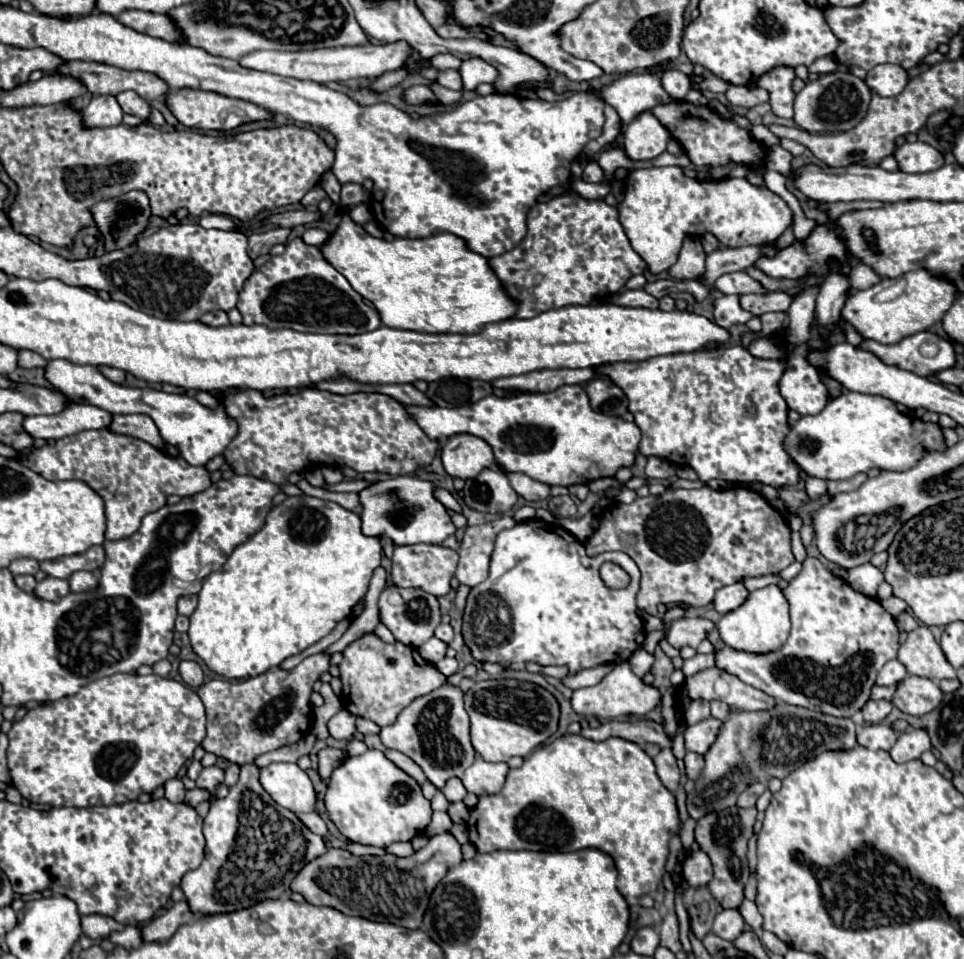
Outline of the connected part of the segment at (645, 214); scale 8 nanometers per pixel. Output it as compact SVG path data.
M681 167L631 171L625 181L625 197L617 205L617 211L631 247L643 257L651 273L667 271L677 261L683 239L689 235L711 233L723 247L745 247L771 243L793 225L789 205L767 187L737 177L697 181L687 177Z

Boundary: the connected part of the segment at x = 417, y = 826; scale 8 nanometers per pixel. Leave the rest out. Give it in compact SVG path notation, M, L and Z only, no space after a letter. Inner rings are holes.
M367 749L363 755L347 757L333 773L325 791L325 809L337 831L349 841L373 847L389 847L395 841L411 841L427 829L431 823L431 803L423 797L421 787L405 771L401 771L393 761L385 757L383 751ZM397 785L403 785L403 793L395 791Z

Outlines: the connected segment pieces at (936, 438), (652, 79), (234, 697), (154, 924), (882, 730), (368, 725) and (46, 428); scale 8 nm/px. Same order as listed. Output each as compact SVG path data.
M845 391L839 397L831 399L821 413L801 417L791 427L785 447L787 447L789 455L793 457L793 461L797 461L801 465L803 473L807 473L811 477L823 477L825 481L829 481L829 479L851 479L855 473L859 473L859 471L867 473L869 469L907 471L911 467L915 467L925 455L929 455L933 451L943 451L945 439L943 439L943 431L941 431L939 423L927 423L917 417L907 417L907 415L899 413L895 403L885 397Z
M627 73L627 75L621 75L617 77L611 85L605 85L601 91L599 91L599 97L603 101L607 101L617 113L619 117L625 121L625 123L631 123L639 113L643 113L645 109L653 109L657 105L665 105L665 103L675 103L679 99L673 99L661 85L661 79L657 75L651 75L651 73Z
M317 653L305 657L295 669L271 669L253 679L231 683L225 679L215 679L197 689L199 699L207 713L207 735L201 747L207 753L225 757L237 765L251 763L257 755L291 745L303 739L311 729L311 701L313 683L321 673L329 671L327 653Z
M179 901L167 913L155 917L151 923L145 923L141 927L141 937L143 937L143 941L149 941L149 943L169 941L181 925L191 923L193 919L195 919L195 915L187 909L187 903Z
M861 725L857 727L857 743L867 749L889 751L897 741L897 733L887 725Z
M357 717L355 727L357 727L357 731L363 733L363 735L371 735L371 733L377 735L379 729L381 729L377 723L373 723L373 721L369 721L369 719L363 719L363 717Z
M67 401L65 409L55 415L25 417L25 431L35 439L63 439L87 429L107 429L113 421L113 415L105 409Z

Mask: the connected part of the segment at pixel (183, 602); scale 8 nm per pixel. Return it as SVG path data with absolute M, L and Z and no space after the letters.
M189 595L189 597L181 597L177 601L177 611L181 615L191 615L195 611L195 605L197 605L197 595Z

